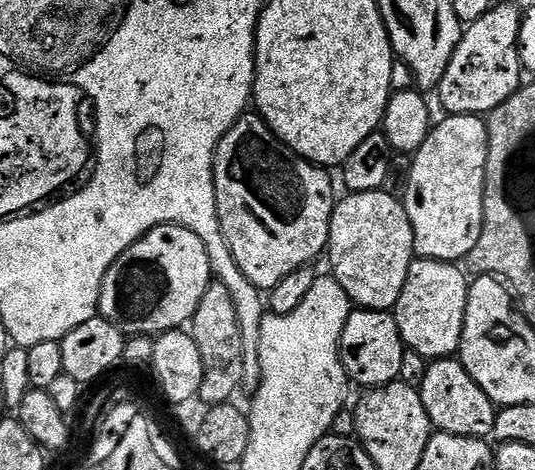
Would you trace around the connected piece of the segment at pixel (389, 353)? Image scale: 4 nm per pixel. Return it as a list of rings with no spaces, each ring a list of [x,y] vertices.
[[[356,308],[343,324],[343,335],[339,340],[339,347],[343,355],[343,363],[347,366],[350,380],[366,387],[387,385],[390,381],[398,381],[405,373],[405,346],[399,325],[395,322],[394,312],[382,309]]]

